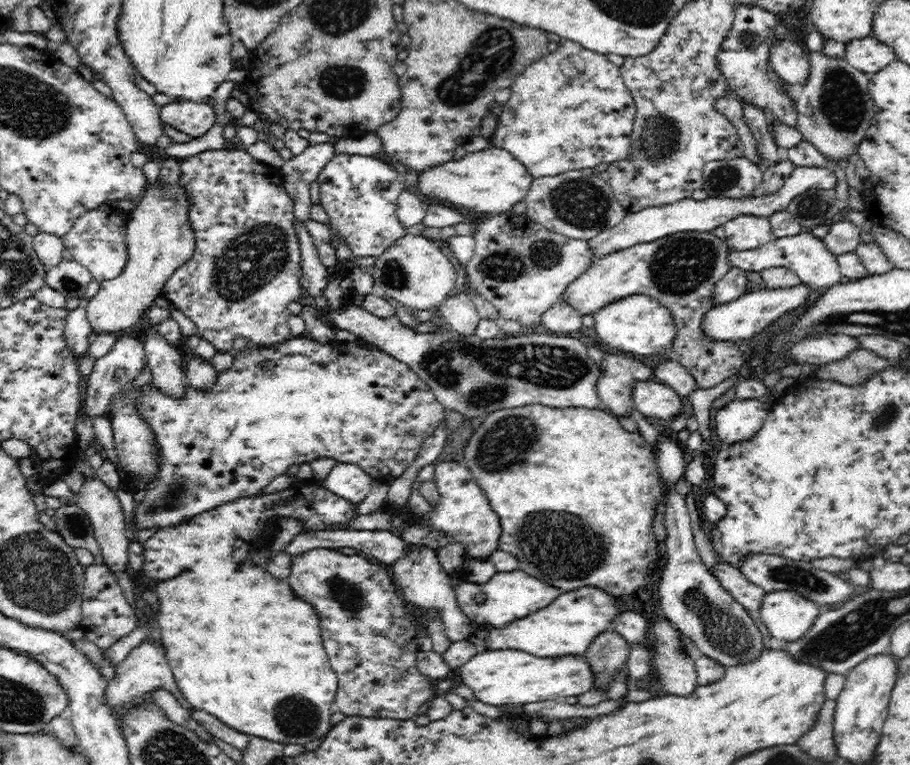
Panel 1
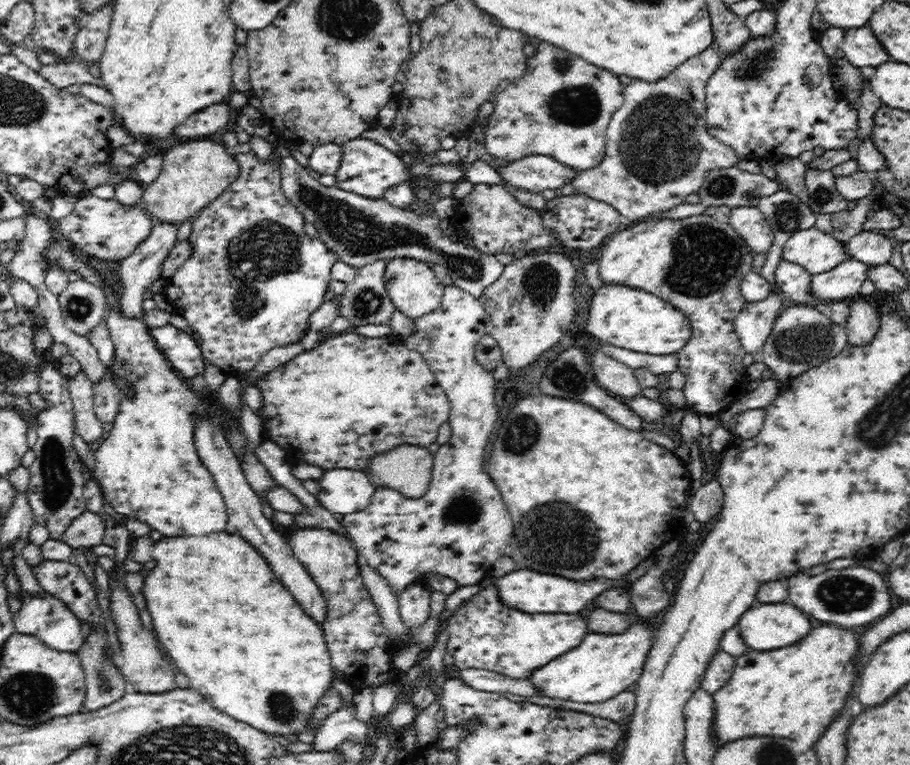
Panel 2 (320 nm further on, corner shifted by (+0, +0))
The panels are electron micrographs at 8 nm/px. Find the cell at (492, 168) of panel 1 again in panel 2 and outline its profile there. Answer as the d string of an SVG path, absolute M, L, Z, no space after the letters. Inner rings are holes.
M546 155L528 156L497 171L513 188L526 188L537 193L571 184L580 172Z

